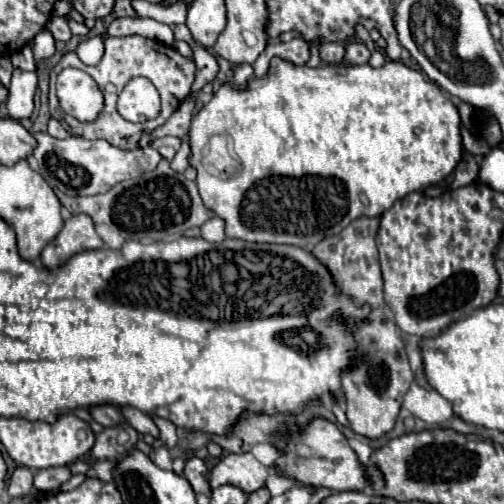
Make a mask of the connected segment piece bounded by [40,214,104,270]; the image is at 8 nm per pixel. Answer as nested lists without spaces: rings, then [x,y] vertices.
[[[76,214],[64,222],[64,228],[44,248],[40,260],[42,260],[44,268],[54,270],[54,268],[62,266],[64,262],[68,262],[78,252],[98,250],[102,246],[104,246],[104,242],[102,242],[102,238],[98,238],[92,218],[86,214]]]

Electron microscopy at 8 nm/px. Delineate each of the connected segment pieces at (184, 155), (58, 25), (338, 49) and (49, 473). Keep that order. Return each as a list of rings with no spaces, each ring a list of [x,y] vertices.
[[[182,144],[182,146],[180,146],[180,150],[176,152],[176,156],[170,160],[172,170],[176,170],[176,172],[180,172],[180,174],[182,174],[182,172],[188,168],[188,154],[190,154],[188,144]]]
[[[52,18],[48,20],[48,26],[44,26],[48,32],[52,32],[52,36],[54,36],[54,40],[62,40],[62,42],[66,42],[66,40],[70,40],[70,28],[68,28],[68,24],[66,22],[52,22]]]
[[[324,42],[320,46],[320,60],[326,64],[340,64],[344,58],[344,46],[338,42]]]
[[[66,466],[64,468],[44,468],[34,474],[34,488],[40,492],[48,492],[48,490],[54,490],[54,488],[62,486],[64,482],[68,482],[70,476],[72,474]]]

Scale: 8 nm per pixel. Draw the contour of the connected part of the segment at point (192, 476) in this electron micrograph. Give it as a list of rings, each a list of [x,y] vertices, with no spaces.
[[[198,456],[188,458],[186,464],[184,464],[184,478],[190,482],[190,486],[194,488],[194,492],[202,492],[202,494],[210,496],[208,468],[206,468],[204,460],[200,460]]]

